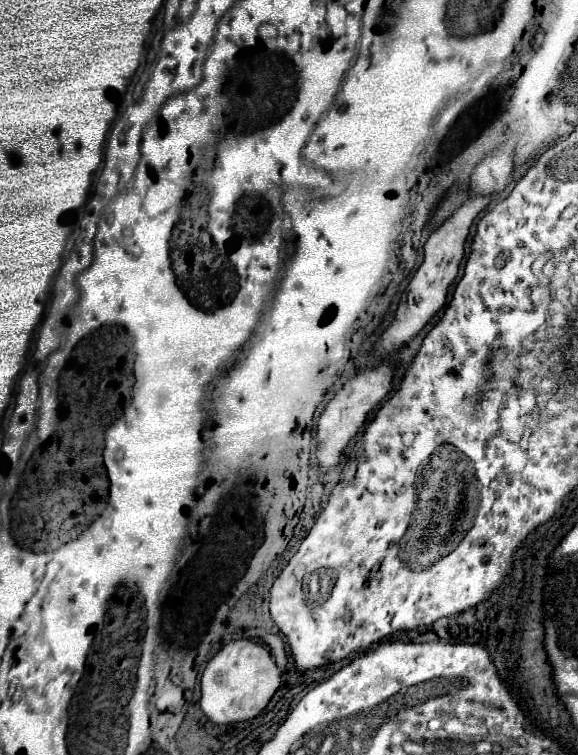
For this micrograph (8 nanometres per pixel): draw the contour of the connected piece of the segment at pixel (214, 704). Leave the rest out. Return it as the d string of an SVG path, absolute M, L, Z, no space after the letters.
M250 639L226 643L208 663L202 673L200 707L214 723L238 723L256 717L280 687L280 669L268 649Z

